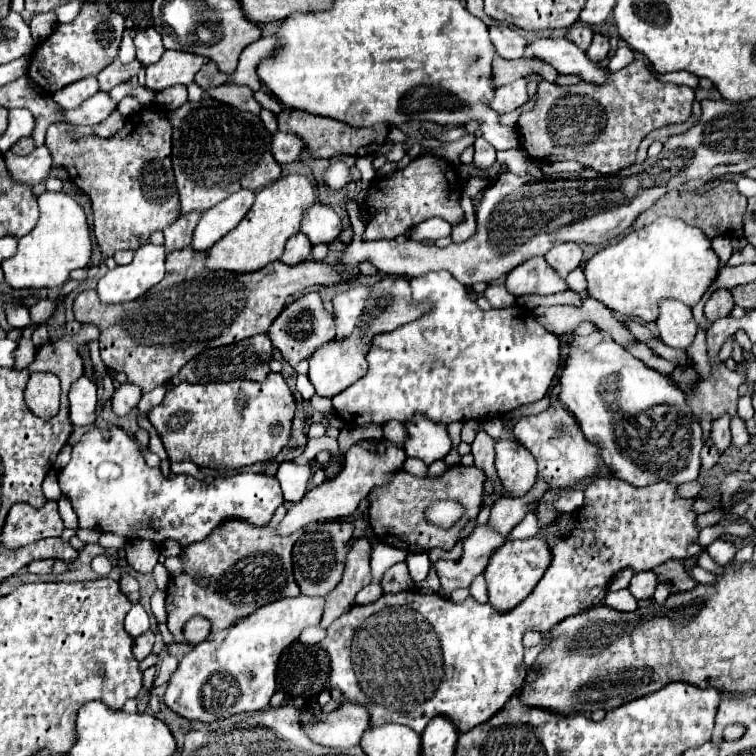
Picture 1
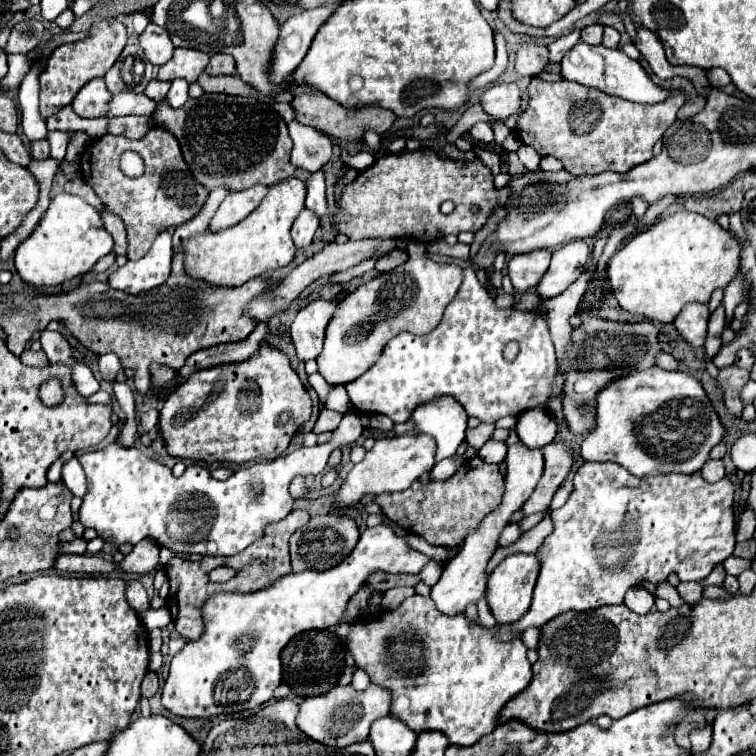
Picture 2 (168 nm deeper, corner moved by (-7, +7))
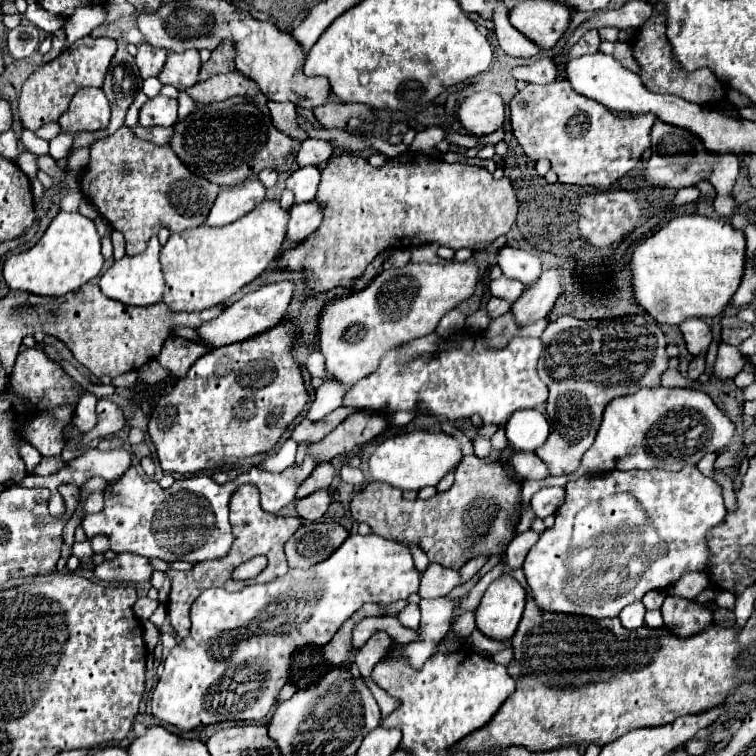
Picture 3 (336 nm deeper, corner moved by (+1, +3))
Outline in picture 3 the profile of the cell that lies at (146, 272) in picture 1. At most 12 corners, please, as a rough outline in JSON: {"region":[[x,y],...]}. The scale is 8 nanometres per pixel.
{"region":[[158,237],[124,255],[100,289],[126,305],[152,305],[166,289]]}

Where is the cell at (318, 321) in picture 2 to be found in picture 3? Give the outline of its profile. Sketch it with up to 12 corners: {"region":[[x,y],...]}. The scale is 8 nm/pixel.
{"region":[[316,345],[310,347],[306,369],[312,377],[332,379],[324,373],[324,357]]}

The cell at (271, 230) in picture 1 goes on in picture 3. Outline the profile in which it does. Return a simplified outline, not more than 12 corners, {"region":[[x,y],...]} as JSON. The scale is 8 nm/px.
{"region":[[290,211],[172,233],[162,301],[204,311],[280,255]]}

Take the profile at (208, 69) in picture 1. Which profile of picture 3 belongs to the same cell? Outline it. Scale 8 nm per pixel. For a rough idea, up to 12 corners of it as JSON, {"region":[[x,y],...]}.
{"region":[[220,43],[202,63],[200,81],[234,71],[234,45]]}

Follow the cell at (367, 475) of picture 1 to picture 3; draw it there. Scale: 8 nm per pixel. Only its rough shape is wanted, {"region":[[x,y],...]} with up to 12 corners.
{"region":[[412,431],[382,441],[372,481],[402,491],[436,485],[462,459],[452,435]]}

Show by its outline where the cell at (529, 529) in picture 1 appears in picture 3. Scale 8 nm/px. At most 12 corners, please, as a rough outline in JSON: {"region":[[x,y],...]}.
{"region":[[478,555],[462,565],[462,583],[472,579],[488,561],[488,555]]}

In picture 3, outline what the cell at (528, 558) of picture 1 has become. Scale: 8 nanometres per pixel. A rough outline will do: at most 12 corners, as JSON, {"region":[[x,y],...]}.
{"region":[[512,575],[488,585],[476,627],[510,639],[522,619],[524,587]]}

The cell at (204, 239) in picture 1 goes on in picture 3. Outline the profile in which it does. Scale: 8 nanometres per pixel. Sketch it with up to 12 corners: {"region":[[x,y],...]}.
{"region":[[258,179],[222,191],[208,227],[224,227],[264,201]]}

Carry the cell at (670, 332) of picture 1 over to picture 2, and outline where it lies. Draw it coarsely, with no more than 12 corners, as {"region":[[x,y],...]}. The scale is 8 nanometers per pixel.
{"region":[[690,303],[674,325],[690,345],[702,347],[710,311]]}

